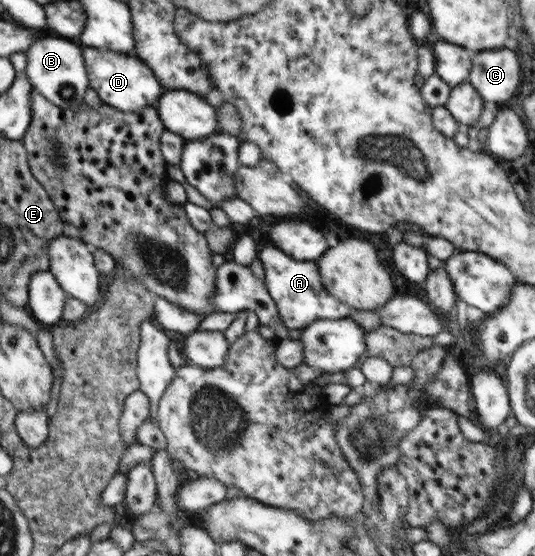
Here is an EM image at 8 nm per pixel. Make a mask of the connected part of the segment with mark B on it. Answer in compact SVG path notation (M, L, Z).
M65 37L36 38L25 51L27 64L24 75L33 89L49 102L58 107L80 110L86 107L84 93L90 88L82 48Z

